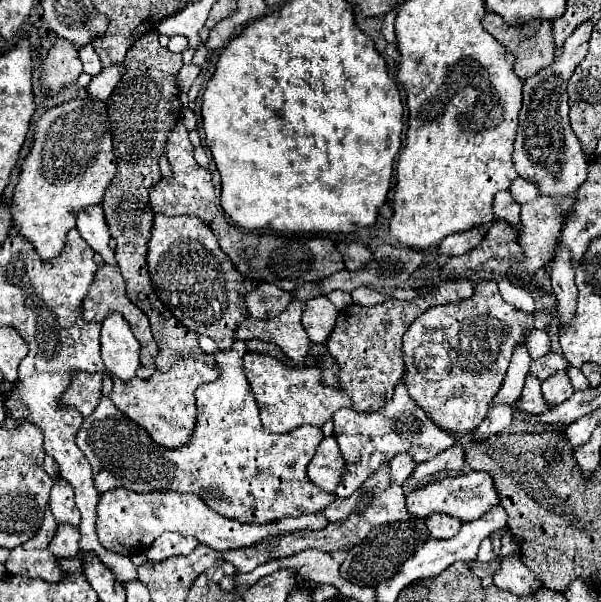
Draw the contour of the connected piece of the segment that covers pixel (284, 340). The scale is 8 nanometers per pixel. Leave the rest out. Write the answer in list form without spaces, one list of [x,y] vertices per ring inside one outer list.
[[[293,301],[286,310],[273,319],[247,318],[235,333],[235,339],[265,339],[275,341],[287,357],[295,363],[303,363],[309,351],[309,337],[301,325],[305,303]]]

